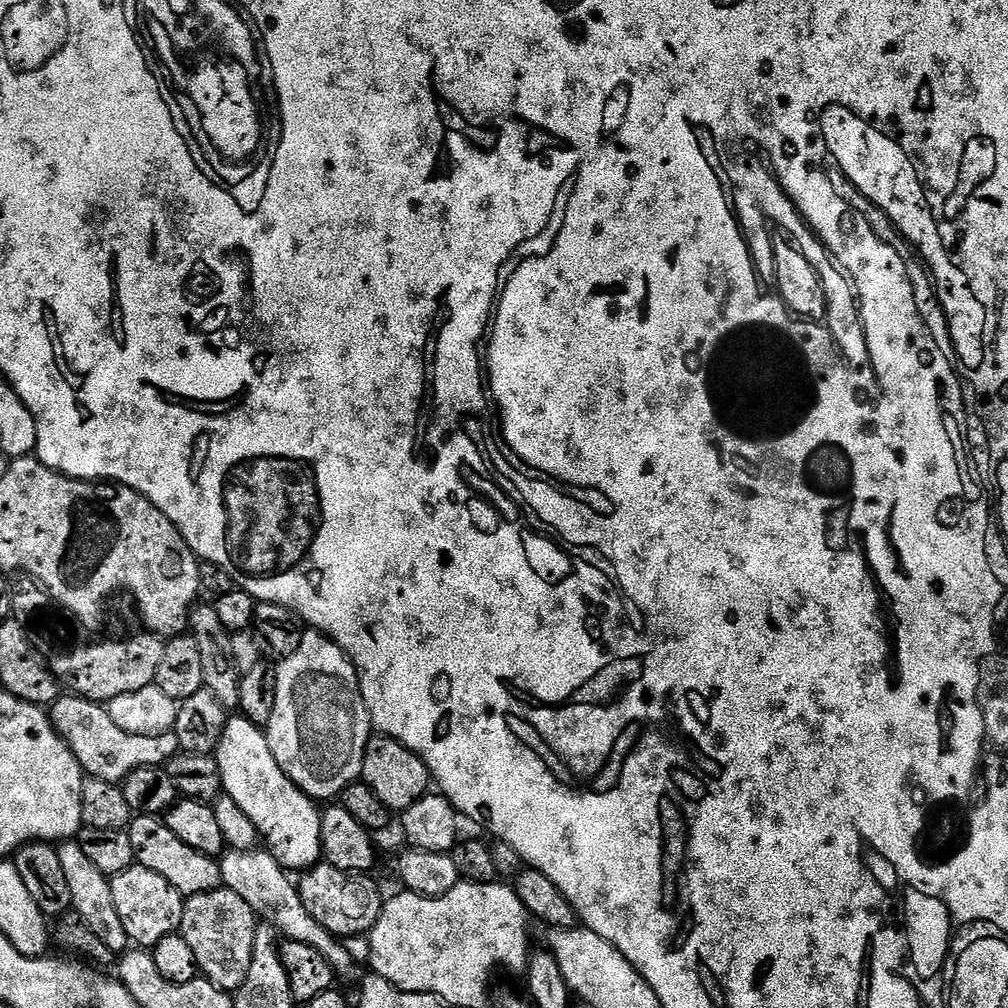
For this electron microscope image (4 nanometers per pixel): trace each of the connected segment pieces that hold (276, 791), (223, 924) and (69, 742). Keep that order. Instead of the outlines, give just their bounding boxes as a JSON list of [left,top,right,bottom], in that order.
[[214,715,321,874],[178,886,258,994],[50,694,181,784]]

